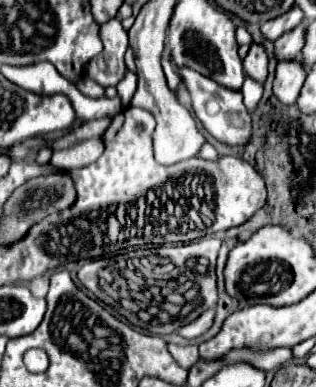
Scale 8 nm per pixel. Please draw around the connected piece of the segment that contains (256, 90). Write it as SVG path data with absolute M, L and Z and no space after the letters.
M246 78L244 80L244 86L242 86L242 96L244 96L244 104L250 112L256 112L258 110L258 104L262 100L262 84L254 82L252 78Z

